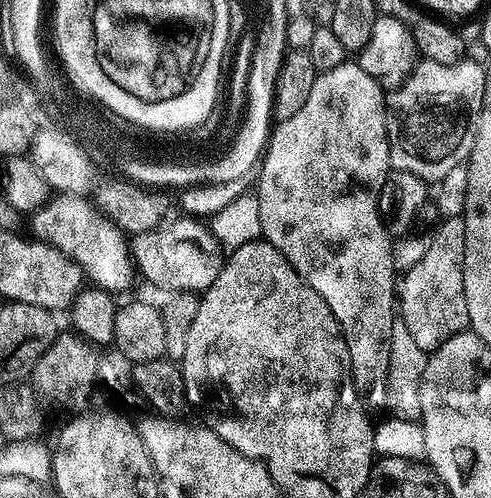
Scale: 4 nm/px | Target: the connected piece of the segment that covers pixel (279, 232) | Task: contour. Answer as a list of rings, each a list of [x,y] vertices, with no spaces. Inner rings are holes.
[[[345,62],[342,66],[334,66],[334,70],[326,70],[319,73],[314,82],[313,89],[310,90],[310,98],[306,98],[302,110],[294,114],[294,118],[286,118],[279,121],[271,130],[271,140],[268,143],[267,151],[263,155],[262,163],[258,168],[260,174],[260,192],[258,199],[260,202],[260,230],[263,239],[269,240],[276,249],[283,254],[294,266],[294,270],[307,282],[310,287],[319,294],[330,306],[334,318],[340,323],[340,329],[346,342],[346,350],[350,354],[350,368],[352,370],[352,381],[356,387],[356,392],[364,401],[364,407],[369,410],[381,408],[387,409],[386,402],[386,382],[390,378],[390,356],[392,350],[392,323],[398,318],[398,273],[392,264],[393,241],[390,239],[389,229],[380,221],[380,191],[384,189],[384,182],[388,178],[390,165],[388,163],[388,125],[386,119],[386,92],[380,84],[362,70],[359,63]]]

